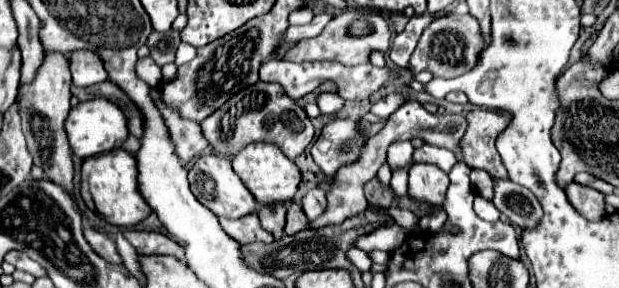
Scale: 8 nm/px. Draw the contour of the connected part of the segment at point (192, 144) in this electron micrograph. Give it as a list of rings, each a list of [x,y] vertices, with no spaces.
[[[153,89],[153,99],[159,111],[163,113],[163,119],[171,131],[171,137],[175,137],[177,155],[181,157],[183,163],[191,163],[195,157],[199,157],[207,149],[207,141],[201,135],[201,127],[197,123],[179,119],[175,111],[171,111],[169,107],[163,107],[163,103],[159,103],[159,89]]]

